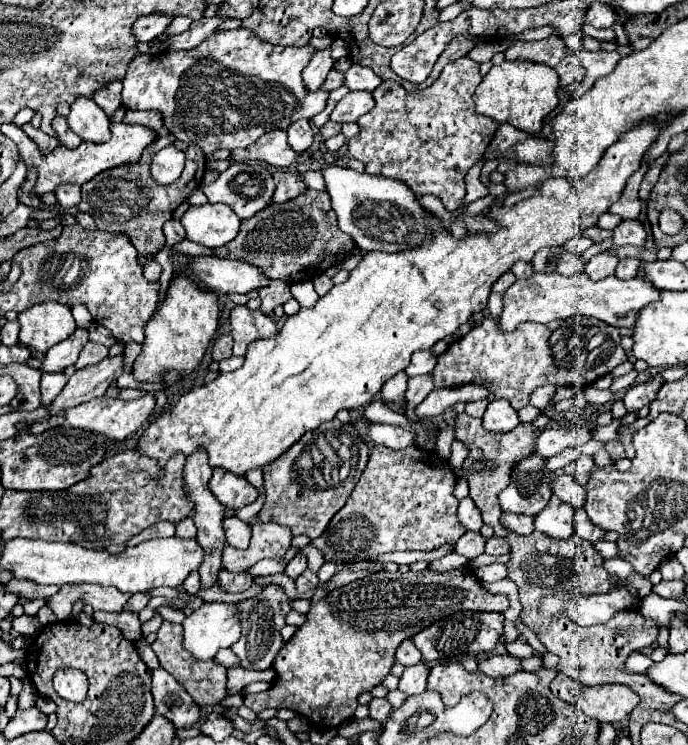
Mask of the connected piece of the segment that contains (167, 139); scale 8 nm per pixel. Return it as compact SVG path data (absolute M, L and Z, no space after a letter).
M163 135L143 151L143 155L137 163L125 163L121 167L95 175L89 183L85 183L85 187L81 187L83 199L81 199L79 211L87 211L95 219L97 229L101 229L101 231L111 231L111 233L123 231L131 239L137 239L137 241L159 239L163 235L163 223L167 219L171 219L173 211L189 197L191 189L195 189L197 183L201 183L203 173L205 173L203 151L197 145L189 145L185 151L187 163L185 163L181 177L171 185L165 185L165 187L157 185L149 175L149 161L159 149L171 145L173 141L175 141L173 135Z

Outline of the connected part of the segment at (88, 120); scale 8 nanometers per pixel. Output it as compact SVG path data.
M77 97L75 103L71 105L71 113L67 121L71 131L77 133L83 141L105 143L111 137L109 117L93 99Z

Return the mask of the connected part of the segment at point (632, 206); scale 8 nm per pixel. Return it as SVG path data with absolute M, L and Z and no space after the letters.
M643 167L627 179L627 185L625 185L625 191L621 193L621 199L609 207L609 213L619 215L621 219L637 219L639 217L641 201L637 197L637 191L639 191L639 185L641 185L641 179L643 179L645 171L647 169Z

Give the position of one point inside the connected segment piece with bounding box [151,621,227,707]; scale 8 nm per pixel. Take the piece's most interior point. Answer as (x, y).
(205, 681)

